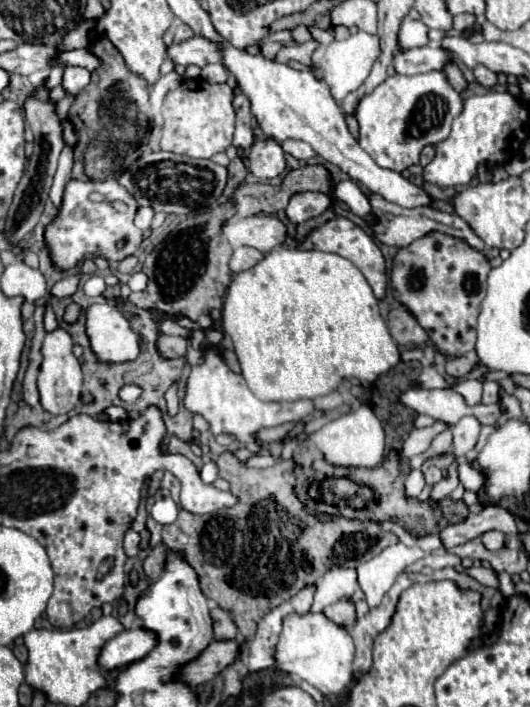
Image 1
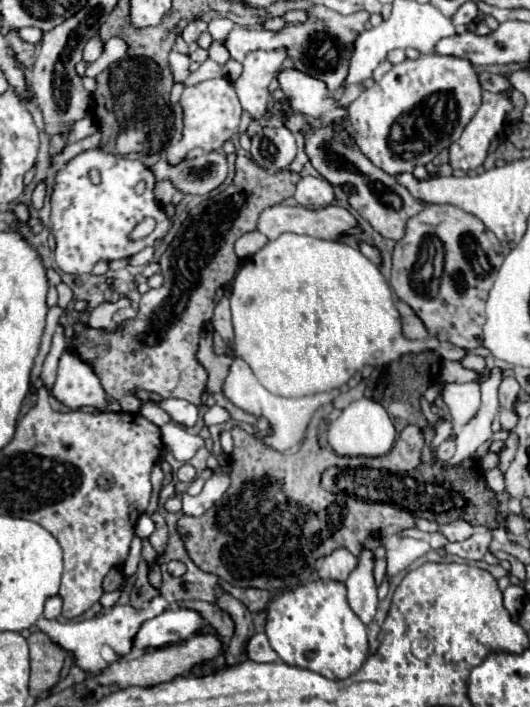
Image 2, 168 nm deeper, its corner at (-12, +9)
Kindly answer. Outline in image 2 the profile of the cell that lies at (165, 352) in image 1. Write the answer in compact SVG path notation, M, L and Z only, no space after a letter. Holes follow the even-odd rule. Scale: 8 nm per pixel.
M240 156L236 162L236 178L244 178L244 186L252 184L252 192L240 196L228 190L228 194L224 192L218 198L200 202L190 210L176 238L158 260L164 284L142 296L140 312L132 322L108 334L82 324L76 326L76 338L70 348L94 368L106 394L114 398L124 412L138 412L140 400L134 398L134 390L156 392L164 398L184 398L196 406L202 404L208 374L196 360L196 348L200 330L212 318L216 290L230 284L236 276L240 260L234 252L234 242L242 234L256 230L256 220L264 208L294 196L300 174L288 170L268 174L256 166L256 162Z

